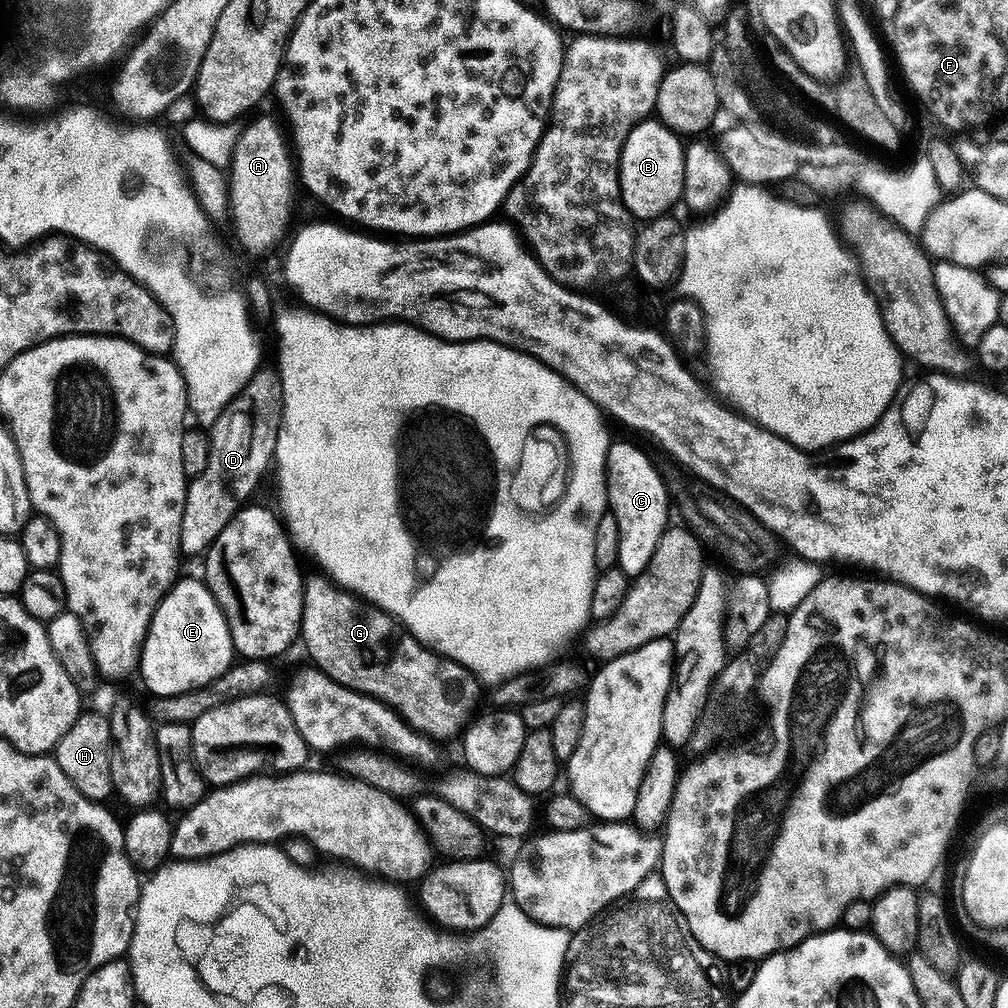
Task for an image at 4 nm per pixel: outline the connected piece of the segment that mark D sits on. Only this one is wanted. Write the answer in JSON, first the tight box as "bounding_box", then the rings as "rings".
{"bounding_box":[180,370,284,557],"rings":[[[261,370],[252,376],[244,387],[224,408],[222,415],[210,425],[210,462],[200,476],[193,476],[188,481],[188,493],[182,510],[182,530],[180,531],[180,551],[185,557],[207,553],[208,547],[222,534],[226,522],[234,518],[239,508],[245,507],[253,499],[252,491],[260,484],[264,471],[269,471],[276,454],[276,439],[280,429],[280,412],[284,409],[284,395],[279,375],[275,371]]]}

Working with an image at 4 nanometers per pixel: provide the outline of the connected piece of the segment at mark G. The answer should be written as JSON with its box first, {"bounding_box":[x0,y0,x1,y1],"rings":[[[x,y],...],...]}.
{"bounding_box":[300,575,482,741],"rings":[[[319,575],[304,576],[304,609],[300,619],[300,636],[302,644],[304,640],[309,658],[312,659],[309,661],[334,682],[387,704],[410,727],[423,732],[425,736],[440,741],[454,735],[456,731],[457,735],[469,723],[468,714],[476,704],[476,695],[482,691],[476,677],[461,664],[447,660],[445,656],[439,656],[431,648],[417,642],[388,613],[380,608],[373,608],[356,593],[337,586],[327,575]]]}

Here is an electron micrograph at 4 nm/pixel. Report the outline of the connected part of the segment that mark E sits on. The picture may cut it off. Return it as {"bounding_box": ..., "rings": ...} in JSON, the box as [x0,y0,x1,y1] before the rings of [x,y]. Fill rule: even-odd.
{"bounding_box":[138,578,234,696],"rings":[[[200,578],[177,579],[172,589],[160,599],[160,604],[154,610],[152,621],[148,624],[148,635],[145,636],[140,649],[138,676],[144,679],[145,686],[150,690],[149,693],[152,696],[174,696],[190,692],[214,682],[214,678],[221,676],[227,668],[232,667],[233,663],[234,649],[228,623],[208,585]]]}

